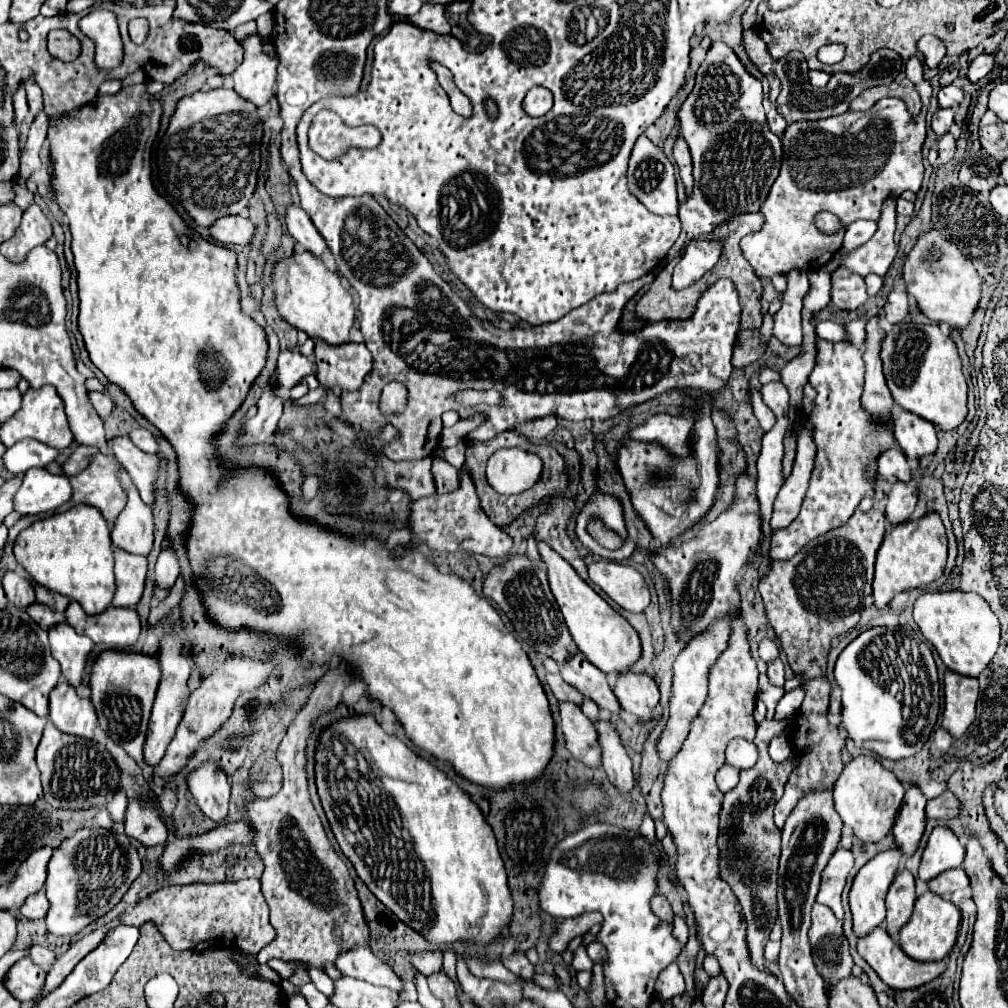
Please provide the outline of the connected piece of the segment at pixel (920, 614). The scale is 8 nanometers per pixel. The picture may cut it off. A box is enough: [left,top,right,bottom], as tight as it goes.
[913,591,999,677]

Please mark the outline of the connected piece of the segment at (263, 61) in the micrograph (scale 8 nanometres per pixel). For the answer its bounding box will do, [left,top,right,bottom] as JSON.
[233,33,277,107]

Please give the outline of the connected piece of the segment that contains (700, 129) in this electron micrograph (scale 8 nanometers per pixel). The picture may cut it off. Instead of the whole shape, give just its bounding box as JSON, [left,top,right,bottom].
[665,41,781,261]

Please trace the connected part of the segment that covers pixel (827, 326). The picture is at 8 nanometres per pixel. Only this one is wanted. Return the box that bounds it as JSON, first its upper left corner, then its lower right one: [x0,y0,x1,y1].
[815,321,847,341]

